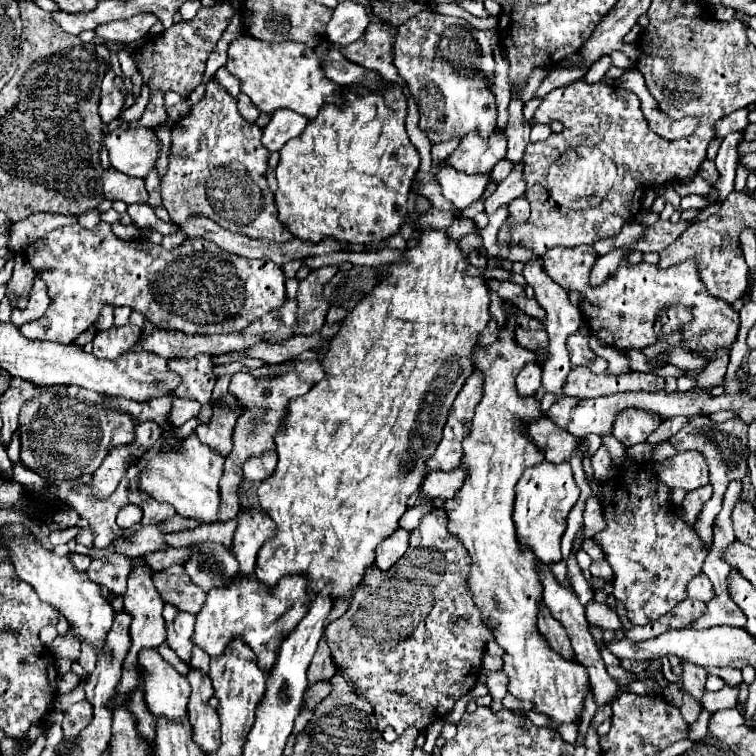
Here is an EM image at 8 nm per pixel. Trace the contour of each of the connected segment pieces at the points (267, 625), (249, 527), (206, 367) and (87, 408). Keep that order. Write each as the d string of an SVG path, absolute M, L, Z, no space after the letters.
M302 574L284 576L276 588L266 588L262 582L248 580L246 576L234 576L226 586L212 588L206 594L206 602L196 616L194 644L206 650L210 656L224 652L234 636L242 636L244 642L254 650L258 666L270 670L276 662L276 648L284 636L306 616L310 606L308 580Z
M246 510L240 516L238 528L234 532L234 544L232 544L232 554L236 556L240 570L248 576L254 578L254 568L256 568L256 556L262 544L270 538L274 538L276 526L274 520L260 510Z
M198 354L194 358L170 358L168 370L176 372L182 378L176 388L176 396L198 400L202 404L202 412L198 414L198 418L200 422L208 422L212 414L210 396L216 384L216 376L212 374L212 358L206 354Z
M52 386L40 396L28 400L20 412L20 460L24 466L36 470L44 478L80 478L97 470L101 460L114 446L130 444L134 440L134 426L136 422L130 422L126 414L106 410L106 404L98 392L80 386Z

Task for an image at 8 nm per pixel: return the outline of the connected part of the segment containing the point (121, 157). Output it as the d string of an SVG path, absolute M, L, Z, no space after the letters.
M130 126L128 130L116 128L102 136L102 148L108 150L110 164L130 176L146 178L148 170L156 164L160 142L150 128Z

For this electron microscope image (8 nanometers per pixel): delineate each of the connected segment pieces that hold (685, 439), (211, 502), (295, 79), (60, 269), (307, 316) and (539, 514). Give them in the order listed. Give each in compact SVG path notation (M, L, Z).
M706 414L690 416L690 420L682 426L682 430L676 434L676 450L696 450L704 456L708 470L710 470L710 484L714 486L712 498L702 506L702 510L696 516L694 530L702 538L704 546L710 548L710 526L722 508L722 494L726 492L728 482L742 480L746 476L746 458L748 458L748 424L742 420L726 420L726 422L714 422Z
M196 434L186 438L182 450L168 456L152 456L140 474L140 490L146 490L154 500L172 504L184 518L198 522L216 522L220 514L220 478L224 472L224 456L198 442Z
M242 32L230 42L226 70L240 80L240 88L258 106L260 112L272 114L278 108L290 108L308 116L310 120L318 114L322 104L340 102L338 86L326 80L318 56L312 48L298 42L264 42Z
M100 222L96 228L88 230L88 228L82 228L80 224L72 224L72 226L64 226L64 228L58 228L58 230L52 230L50 234L46 234L46 238L40 238L38 242L30 244L26 248L26 260L30 262L30 266L36 270L36 274L46 282L46 288L48 288L48 296L50 296L50 306L46 310L46 314L34 322L28 322L24 326L20 326L22 334L26 338L32 338L32 340L52 340L52 342L60 342L60 344L72 344L84 330L88 330L100 310L106 306L106 304L112 304L112 306L130 306L132 310L138 310L142 312L148 320L152 320L156 326L170 326L170 330L180 330L180 332L186 332L186 334L234 334L234 332L240 332L244 330L252 320L256 318L262 318L266 316L268 312L274 312L278 308L284 306L286 302L286 290L284 290L284 272L278 264L274 264L272 260L248 260L248 258L242 258L242 256L236 256L236 254L230 254L230 252L224 252L220 250L216 244L212 242L206 242L204 238L192 238L192 240L184 240L176 250L164 250L162 246L154 246L152 242L146 242L144 244L144 252L142 252L142 260L140 260L140 242L134 240L134 242L128 242L124 244L124 240L120 240L118 236L114 236L114 232L110 230L110 224L106 222Z
M322 266L300 280L296 334L312 334L324 326L328 302L322 298L322 282L330 280L336 272L338 266Z
M540 462L538 466L526 470L516 484L516 504L514 522L516 534L522 544L526 544L542 562L554 564L560 560L560 538L566 530L566 518L580 496L572 468L568 462L552 464Z

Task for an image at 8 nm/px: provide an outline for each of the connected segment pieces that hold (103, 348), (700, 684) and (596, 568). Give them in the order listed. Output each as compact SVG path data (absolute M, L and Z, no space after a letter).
M126 324L126 326L112 326L110 330L96 332L92 344L94 344L94 356L98 358L120 358L122 352L126 352L134 342L140 340L140 328Z
M682 662L684 666L684 674L682 674L682 688L696 700L702 704L702 694L704 694L704 684L706 684L706 670L702 670L702 666L694 666L688 662Z
M592 562L590 572L592 572L594 578L600 578L604 582L612 580L612 570L610 570L610 564L608 562Z

